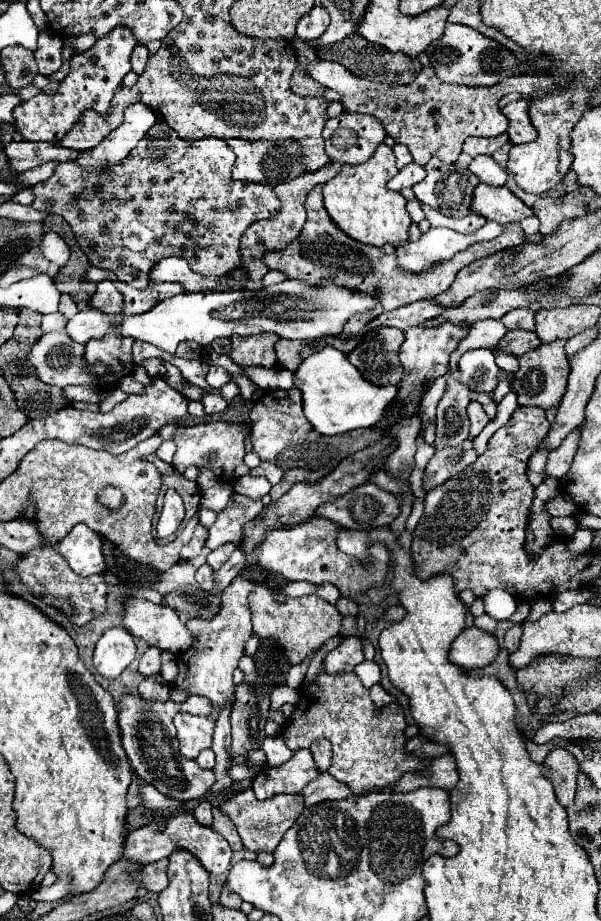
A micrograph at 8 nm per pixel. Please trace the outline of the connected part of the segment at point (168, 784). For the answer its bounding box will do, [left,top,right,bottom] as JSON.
[119,693,214,801]

